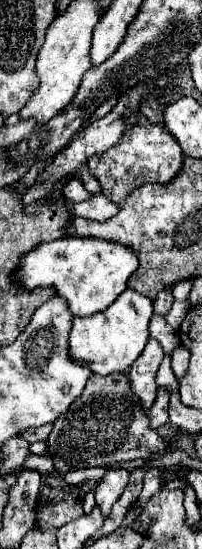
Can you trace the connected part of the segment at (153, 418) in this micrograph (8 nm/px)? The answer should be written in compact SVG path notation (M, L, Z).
M160 386L158 392L156 392L156 400L154 400L152 408L148 410L150 426L154 426L154 430L168 422L168 396L170 396L170 390Z

